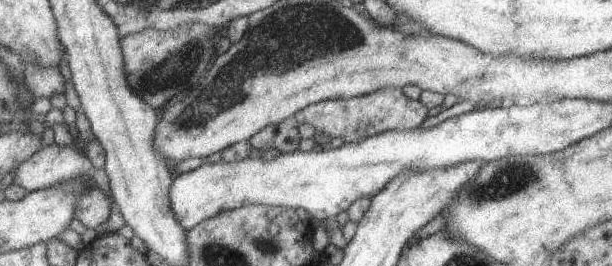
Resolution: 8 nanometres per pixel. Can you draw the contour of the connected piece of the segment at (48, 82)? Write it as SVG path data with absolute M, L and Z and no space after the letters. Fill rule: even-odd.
M38 62L26 65L27 84L33 94L40 97L48 97L49 99L54 93L66 94L66 77L60 71L58 64L45 66Z

